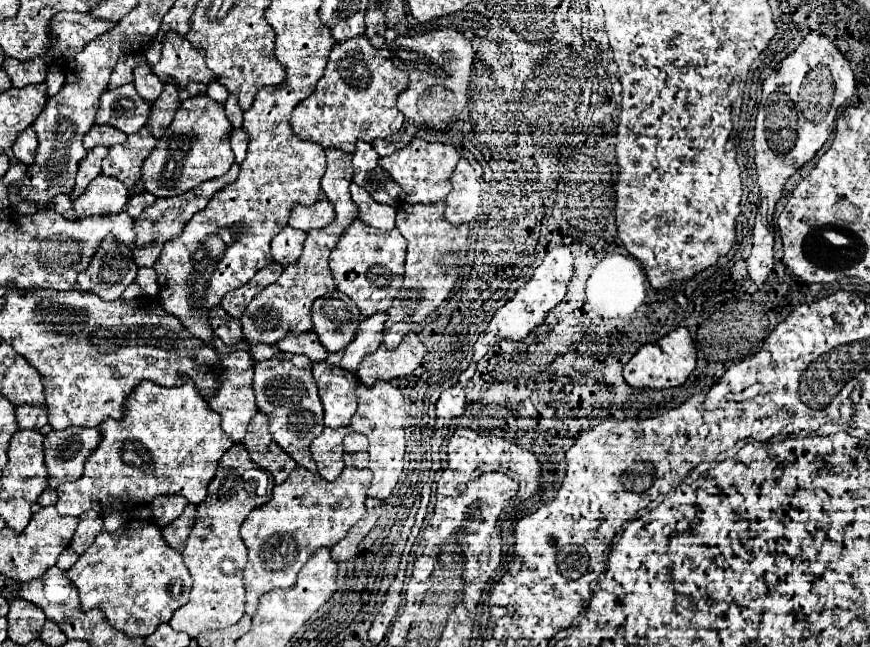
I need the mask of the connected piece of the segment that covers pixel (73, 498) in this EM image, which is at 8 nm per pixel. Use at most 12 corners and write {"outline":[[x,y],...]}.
{"outline":[[183,377],[103,421],[59,515],[199,505],[233,445]]}

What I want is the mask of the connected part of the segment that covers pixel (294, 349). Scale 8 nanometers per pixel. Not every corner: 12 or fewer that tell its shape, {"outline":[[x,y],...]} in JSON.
{"outline":[[315,331],[287,333],[275,347],[325,361]]}

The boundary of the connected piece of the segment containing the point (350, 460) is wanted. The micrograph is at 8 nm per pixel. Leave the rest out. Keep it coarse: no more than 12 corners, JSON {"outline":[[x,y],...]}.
{"outline":[[345,452],[345,465],[363,469],[369,464],[368,452]]}

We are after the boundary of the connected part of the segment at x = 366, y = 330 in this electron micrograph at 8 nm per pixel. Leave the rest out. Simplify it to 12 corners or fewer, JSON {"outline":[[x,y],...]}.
{"outline":[[387,313],[359,323],[343,349],[341,369],[353,373],[381,345]]}

